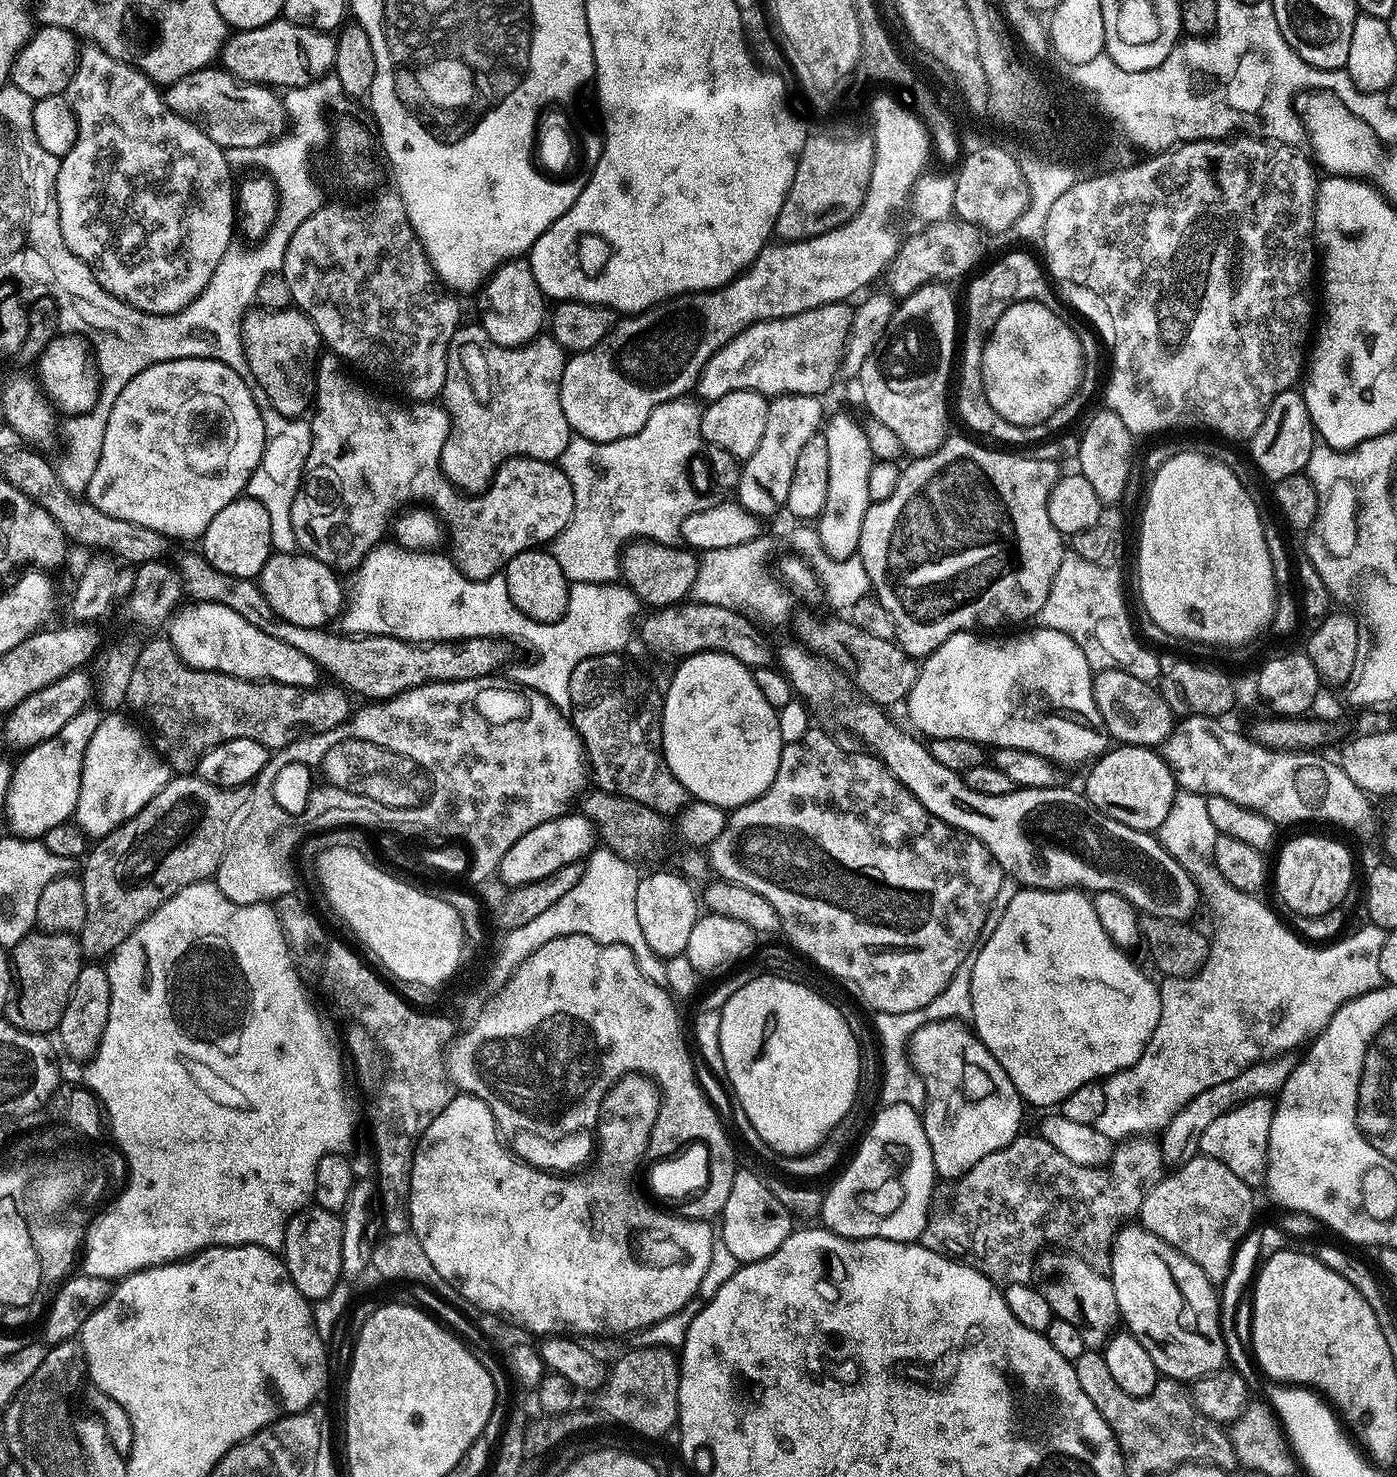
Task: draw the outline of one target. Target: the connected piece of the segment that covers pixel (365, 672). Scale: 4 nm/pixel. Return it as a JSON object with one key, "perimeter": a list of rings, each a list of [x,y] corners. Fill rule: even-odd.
{"perimeter":[[[361,635],[359,638],[345,638],[342,646],[333,642],[320,647],[316,663],[327,675],[329,672],[334,679],[341,680],[341,682],[336,682],[343,685],[345,689],[353,693],[354,691],[361,692],[362,695],[369,696],[369,701],[380,702],[391,700],[392,697],[404,692],[407,688],[417,688],[423,684],[430,684],[433,680],[458,682],[459,680],[478,680],[489,677],[492,674],[490,672],[500,662],[500,644],[501,641],[496,638],[470,637],[467,640],[429,643],[425,646],[423,643],[411,644],[393,637]]]}

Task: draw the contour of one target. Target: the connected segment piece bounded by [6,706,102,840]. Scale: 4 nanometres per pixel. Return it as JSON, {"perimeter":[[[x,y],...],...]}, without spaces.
{"perimeter":[[[88,706],[82,712],[74,714],[56,736],[27,749],[21,755],[24,757],[15,761],[10,790],[6,794],[6,818],[13,837],[25,840],[42,838],[54,826],[75,817],[83,756],[102,719],[101,713],[96,713],[92,708]]]}

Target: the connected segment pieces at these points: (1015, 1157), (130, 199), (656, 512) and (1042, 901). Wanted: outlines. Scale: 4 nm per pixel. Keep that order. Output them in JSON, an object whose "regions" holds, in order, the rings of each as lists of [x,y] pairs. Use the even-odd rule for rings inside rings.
{"regions":[[[[1021,1134],[1016,1139],[1011,1140],[1006,1146],[1002,1146],[1002,1150],[994,1150],[994,1154],[986,1154],[986,1158],[982,1158],[978,1162],[978,1166],[970,1166],[970,1170],[966,1170],[966,1174],[962,1174],[957,1180],[937,1183],[932,1190],[932,1204],[928,1208],[926,1230],[921,1234],[919,1243],[925,1244],[927,1248],[934,1250],[938,1254],[951,1256],[954,1260],[959,1260],[968,1264],[971,1268],[976,1268],[997,1286],[1029,1283],[1034,1276],[1034,1261],[1045,1246],[1063,1246],[1065,1249],[1075,1252],[1077,1256],[1081,1256],[1094,1270],[1105,1274],[1111,1273],[1113,1238],[1125,1221],[1139,1213],[1146,1189],[1161,1179],[1166,1172],[1166,1165],[1162,1159],[1159,1143],[1155,1139],[1153,1141],[1148,1139],[1152,1138],[1125,1139],[1115,1149],[1109,1168],[1087,1168],[1086,1166],[1075,1165],[1074,1162],[1070,1162],[1069,1158],[1063,1157],[1041,1135],[1033,1134],[1033,1136],[1027,1136],[1027,1134]]],[[[84,46],[79,49],[78,59],[76,61],[76,73],[72,75],[71,82],[68,83],[67,95],[72,96],[72,101],[70,101],[70,107],[72,110],[72,115],[76,118],[76,130],[74,133],[74,139],[71,141],[68,153],[63,153],[60,156],[60,169],[58,170],[58,178],[56,179],[56,205],[58,206],[58,214],[60,215],[60,225],[62,226],[62,238],[66,242],[66,246],[74,255],[79,258],[82,262],[86,262],[90,266],[92,271],[92,276],[94,279],[102,285],[108,293],[114,298],[118,298],[122,302],[126,302],[129,309],[135,310],[136,312],[152,312],[157,318],[168,318],[173,314],[179,314],[181,310],[184,309],[190,302],[194,302],[197,296],[202,294],[202,290],[210,282],[210,278],[214,274],[214,270],[218,270],[218,262],[222,262],[222,258],[230,251],[230,245],[228,244],[232,240],[232,232],[234,236],[234,229],[237,227],[236,223],[236,201],[234,197],[234,180],[232,184],[232,173],[233,169],[227,162],[225,156],[225,149],[219,148],[215,142],[210,138],[206,138],[206,134],[198,127],[197,124],[192,123],[192,121],[187,120],[185,116],[179,116],[175,110],[173,110],[171,103],[166,99],[159,87],[153,81],[149,80],[139,68],[131,68],[130,65],[124,64],[121,60],[115,60],[110,58],[110,54],[106,54],[95,46]]],[[[667,400],[662,402],[646,418],[646,426],[630,438],[622,438],[611,446],[569,446],[561,454],[558,467],[566,474],[574,490],[574,514],[572,520],[563,528],[556,539],[551,541],[550,551],[553,558],[562,566],[562,574],[571,583],[588,583],[588,576],[600,576],[600,584],[607,584],[604,576],[612,577],[612,568],[621,571],[622,553],[626,545],[620,536],[628,536],[635,541],[632,532],[656,532],[656,536],[680,535],[680,524],[692,512],[697,511],[696,492],[688,481],[688,463],[692,455],[702,448],[700,438],[701,409],[695,408],[690,400]],[[672,492],[680,492],[680,500],[672,504]]],[[[1021,887],[1014,894],[1010,904],[1006,906],[1005,913],[1002,914],[1001,922],[995,927],[994,934],[990,940],[979,945],[976,952],[977,961],[974,965],[972,980],[972,1016],[971,1027],[974,1029],[980,1041],[990,1050],[990,1054],[1006,1070],[1010,1082],[1018,1090],[1021,1100],[1025,1105],[1036,1108],[1051,1109],[1058,1106],[1067,1096],[1074,1094],[1078,1086],[1095,1084],[1105,1078],[1121,1072],[1124,1068],[1129,1068],[1142,1054],[1146,1042],[1154,1034],[1154,1026],[1158,1026],[1160,1017],[1160,990],[1157,981],[1151,980],[1130,957],[1125,949],[1112,940],[1110,934],[1098,920],[1098,914],[1092,905],[1093,897],[1087,891],[1078,888],[1030,888]]]]}

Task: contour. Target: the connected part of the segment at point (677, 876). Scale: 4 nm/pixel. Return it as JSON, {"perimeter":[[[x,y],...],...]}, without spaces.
{"perimeter":[[[679,871],[652,872],[641,875],[638,882],[638,923],[650,948],[661,958],[683,956],[690,942],[690,930],[698,915],[698,892],[695,892]]]}

